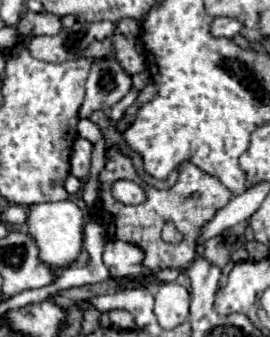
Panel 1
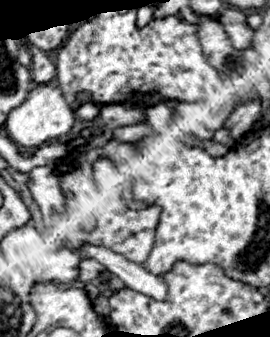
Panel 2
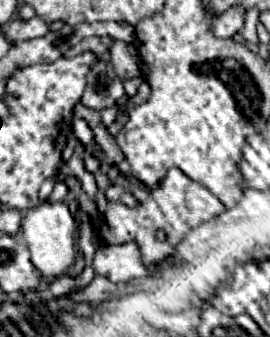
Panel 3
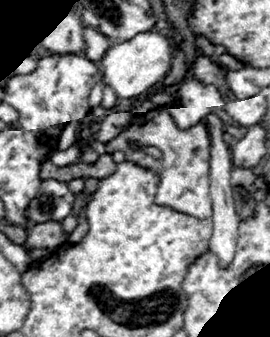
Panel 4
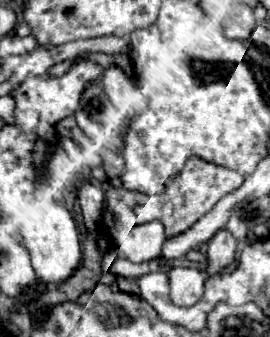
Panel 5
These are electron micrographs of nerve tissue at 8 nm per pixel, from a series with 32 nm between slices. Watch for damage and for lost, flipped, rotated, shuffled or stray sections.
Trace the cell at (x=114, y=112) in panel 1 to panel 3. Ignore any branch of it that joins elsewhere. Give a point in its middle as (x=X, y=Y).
(x=110, y=116)

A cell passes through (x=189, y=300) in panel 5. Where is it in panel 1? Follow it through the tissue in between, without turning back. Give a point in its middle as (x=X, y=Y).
(x=172, y=306)

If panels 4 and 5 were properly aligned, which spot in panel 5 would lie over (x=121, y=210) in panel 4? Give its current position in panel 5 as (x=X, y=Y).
(x=157, y=146)

